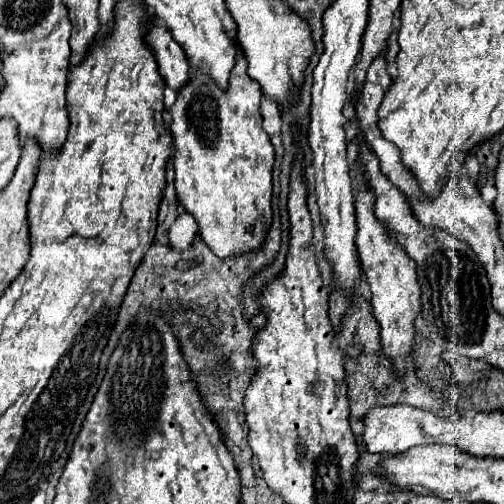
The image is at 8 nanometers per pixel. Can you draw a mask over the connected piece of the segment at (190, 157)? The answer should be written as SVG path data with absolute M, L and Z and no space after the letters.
M243 52L231 70L229 90L221 90L203 72L191 72L191 82L177 94L171 114L175 144L177 202L199 222L201 240L219 258L233 258L261 248L271 224L271 190L275 152L261 122L261 88L247 76Z

